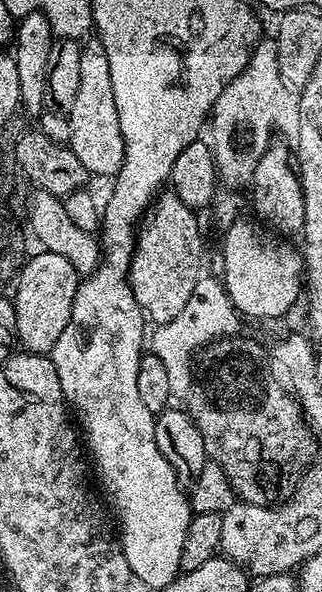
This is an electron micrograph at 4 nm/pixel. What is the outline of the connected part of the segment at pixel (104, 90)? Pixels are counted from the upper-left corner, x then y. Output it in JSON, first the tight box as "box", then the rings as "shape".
{"box":[67,37,125,176],"shape":[[[97,37],[88,38],[81,46],[81,85],[77,85],[77,97],[73,101],[73,109],[67,115],[67,120],[67,146],[73,149],[73,153],[77,153],[88,176],[118,176],[125,161],[125,141],[121,137],[117,101],[113,101],[113,77],[109,77],[109,57],[105,57],[105,45],[101,45]]]}

